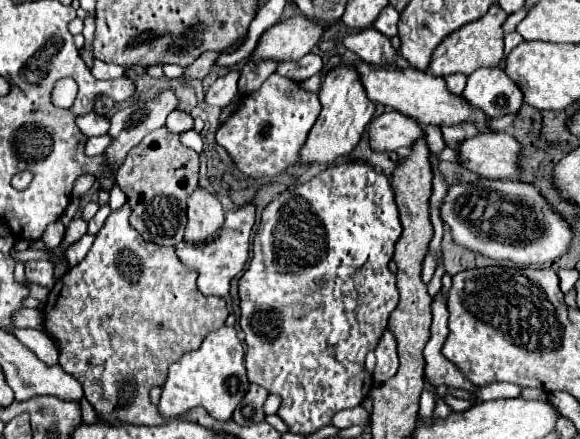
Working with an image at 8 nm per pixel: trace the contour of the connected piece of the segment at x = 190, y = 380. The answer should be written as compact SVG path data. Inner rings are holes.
M223 325L221 329L211 331L199 349L185 353L177 363L169 367L169 377L163 385L163 395L159 401L159 413L169 419L183 415L191 407L203 407L211 417L229 421L235 407L247 393L247 387L249 379L245 369L243 343L239 341L235 327Z

